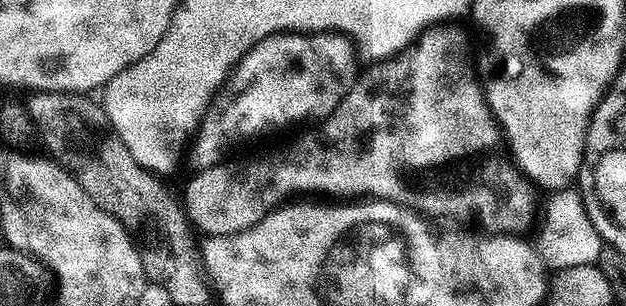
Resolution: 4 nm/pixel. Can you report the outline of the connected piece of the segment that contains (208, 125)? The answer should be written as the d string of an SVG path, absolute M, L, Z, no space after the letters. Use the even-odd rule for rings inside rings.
M278 34L258 42L236 64L229 79L225 81L224 88L217 93L210 105L197 134L192 167L200 170L222 163L228 157L225 155L232 148L239 147L244 140L277 132L288 124L301 124L304 120L326 120L335 110L335 106L339 106L354 79L353 56L355 57L354 47L341 34Z

